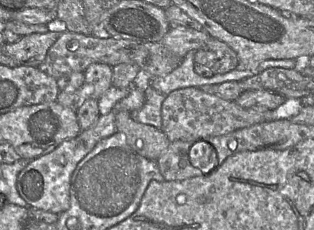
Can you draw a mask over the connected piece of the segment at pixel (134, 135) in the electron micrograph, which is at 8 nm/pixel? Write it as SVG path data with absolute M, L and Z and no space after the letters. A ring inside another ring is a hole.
M116 110L115 125L126 136L128 144L147 159L156 161L170 144L161 130L134 121L126 110Z

